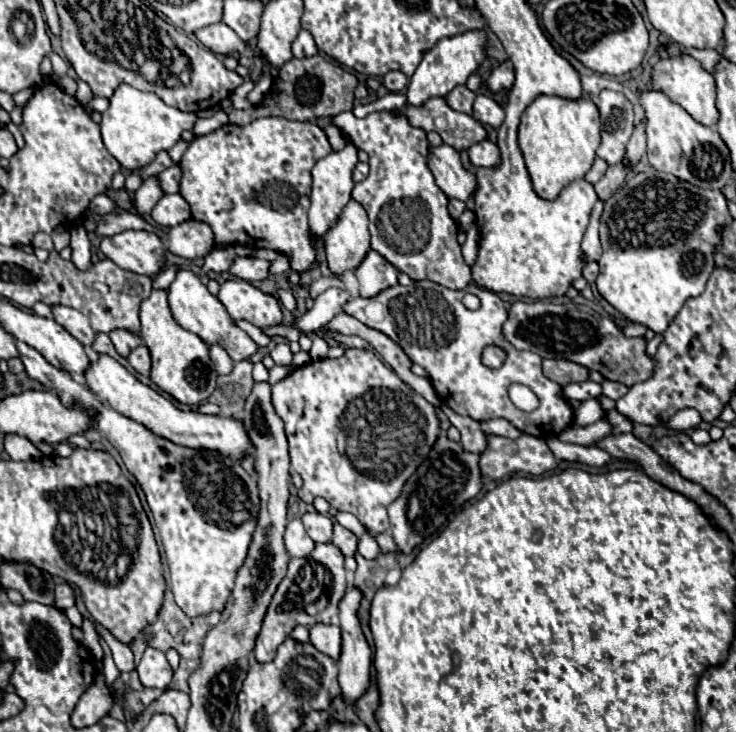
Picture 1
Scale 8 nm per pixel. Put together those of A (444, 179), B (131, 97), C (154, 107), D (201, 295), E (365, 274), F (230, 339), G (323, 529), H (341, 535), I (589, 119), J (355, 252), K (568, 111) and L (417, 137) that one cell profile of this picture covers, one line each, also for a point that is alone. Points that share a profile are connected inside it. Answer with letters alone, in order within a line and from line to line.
A
B C
D F
E
G
H
I K
J
L

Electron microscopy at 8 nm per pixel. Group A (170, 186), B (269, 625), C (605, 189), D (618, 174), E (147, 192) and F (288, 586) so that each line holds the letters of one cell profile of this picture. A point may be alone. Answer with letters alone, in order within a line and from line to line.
A
B F
C D
E

